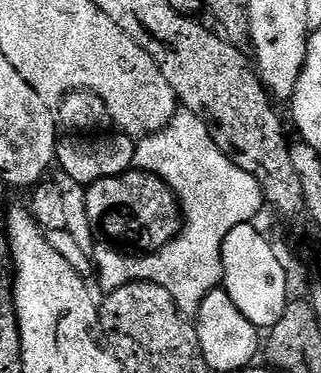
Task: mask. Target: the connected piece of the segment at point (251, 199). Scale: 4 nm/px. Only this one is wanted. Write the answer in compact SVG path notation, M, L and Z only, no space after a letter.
M187 109L173 115L167 127L158 133L145 135L137 142L135 166L157 175L169 189L178 193L182 208L180 234L161 251L151 253L123 255L120 252L123 250L115 246L97 246L91 252L95 282L100 282L104 293L131 283L162 285L162 289L174 297L174 305L178 305L181 313L195 317L200 313L201 301L221 286L222 245L227 234L238 225L256 219L260 207L265 206L264 194L250 173L238 169L238 165L214 145L208 124Z

